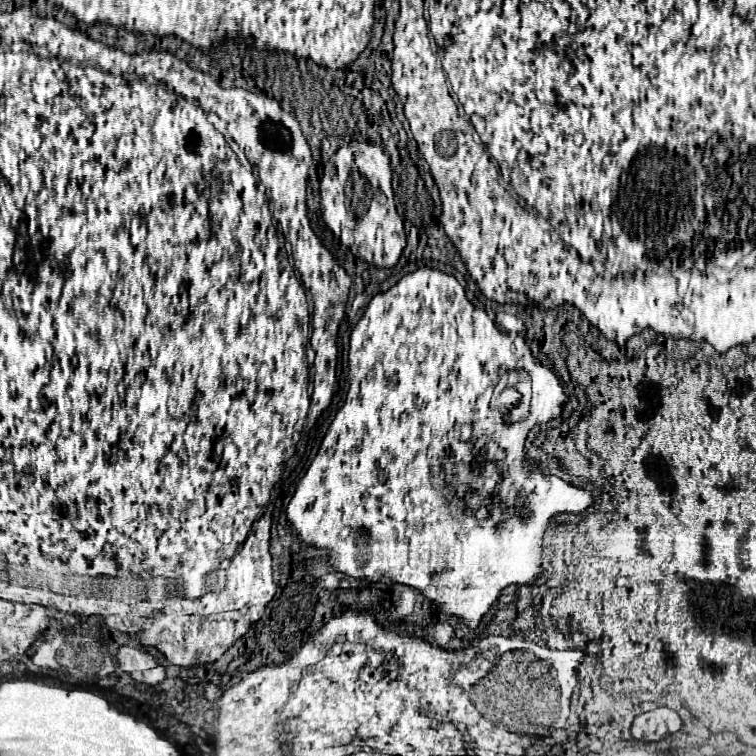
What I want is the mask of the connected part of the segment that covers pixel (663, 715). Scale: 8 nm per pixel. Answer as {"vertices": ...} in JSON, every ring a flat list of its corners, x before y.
{"vertices":[[659,707,643,715,637,715,631,725,631,735,633,739,639,739,639,741,661,741,667,735,677,733,681,725,683,721,673,709]]}

